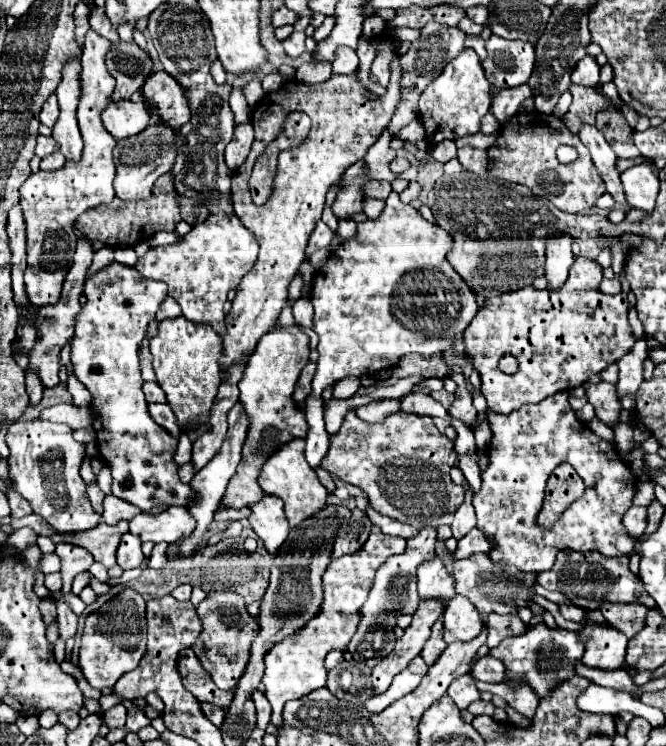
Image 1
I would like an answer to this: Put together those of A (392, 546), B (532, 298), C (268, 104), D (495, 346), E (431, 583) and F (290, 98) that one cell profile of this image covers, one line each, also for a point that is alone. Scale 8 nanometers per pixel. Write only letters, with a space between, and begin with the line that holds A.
A
B D
C F
E

